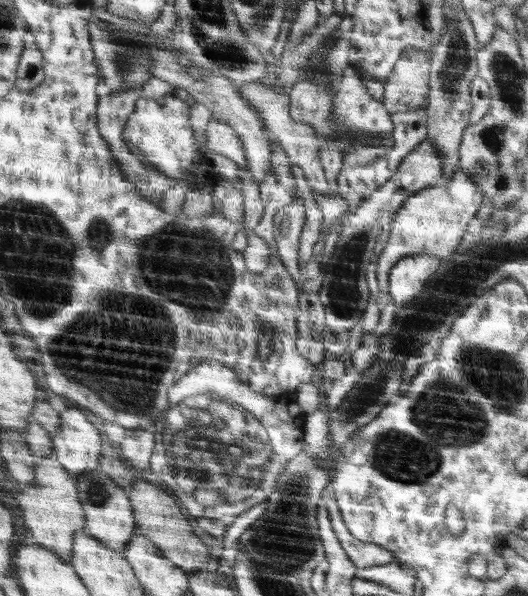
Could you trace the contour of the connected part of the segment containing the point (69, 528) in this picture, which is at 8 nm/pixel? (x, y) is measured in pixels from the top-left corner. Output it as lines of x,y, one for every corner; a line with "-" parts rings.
56,454
49,458
39,457
34,485
23,486
19,496
31,535
37,543
56,551
72,563
74,541
78,531
85,530
87,512
78,488
78,480
60,461

